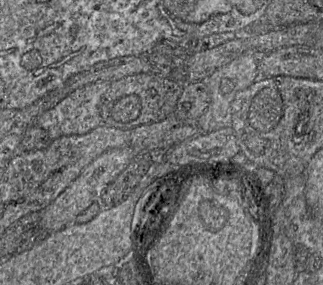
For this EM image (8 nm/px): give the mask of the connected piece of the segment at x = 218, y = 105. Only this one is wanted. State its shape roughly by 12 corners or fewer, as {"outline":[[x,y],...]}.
{"outline":[[245,52],[205,81],[202,133],[231,125],[236,94],[259,77],[258,53]]}

